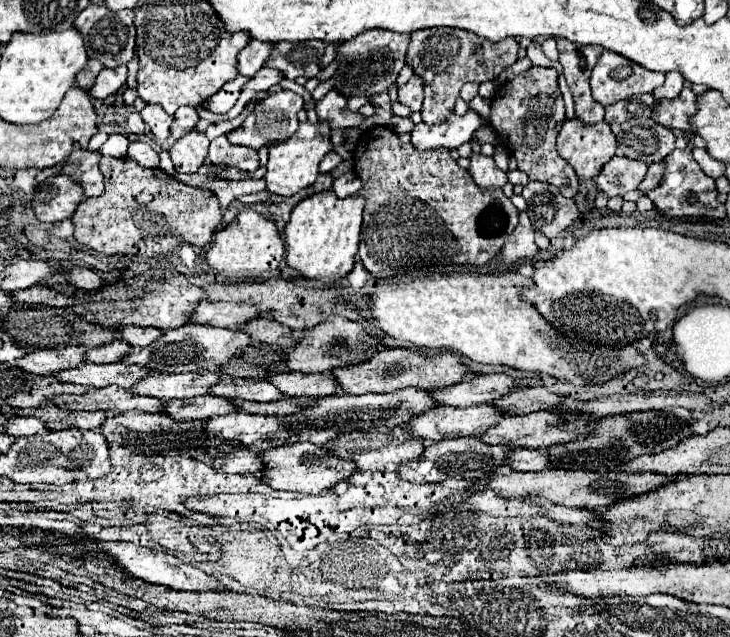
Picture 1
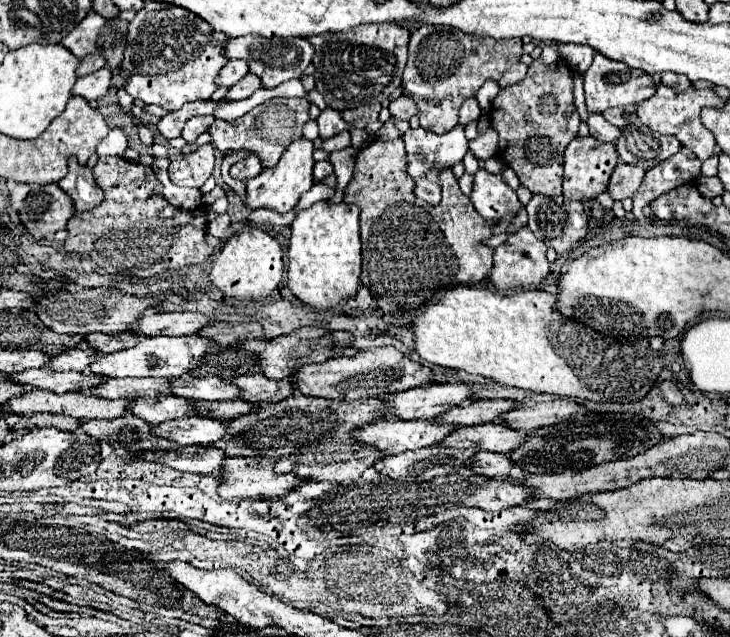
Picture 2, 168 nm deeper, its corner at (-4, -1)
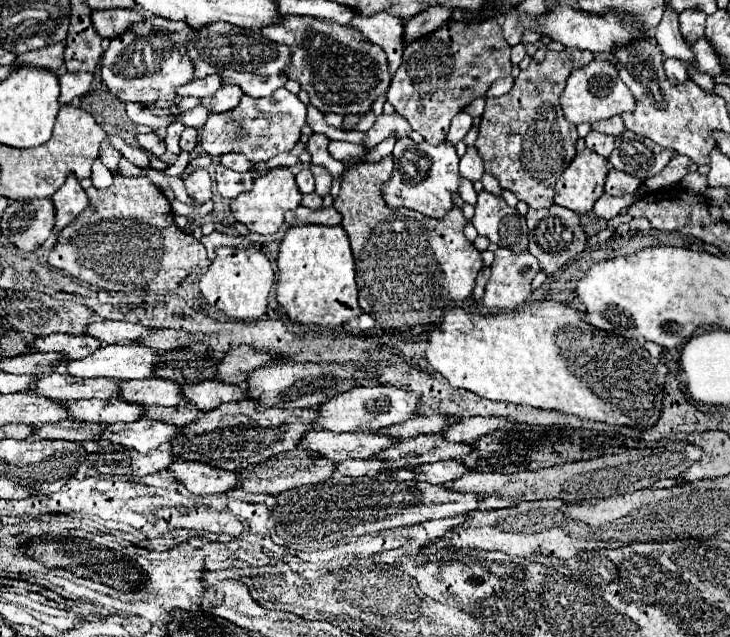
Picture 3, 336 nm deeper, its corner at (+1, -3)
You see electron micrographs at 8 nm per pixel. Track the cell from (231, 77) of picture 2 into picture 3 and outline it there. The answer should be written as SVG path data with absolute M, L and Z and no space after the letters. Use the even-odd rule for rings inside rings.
M207 75L207 77L203 77L203 79L195 79L195 81L179 87L179 89L177 89L177 95L179 95L179 97L189 97L189 95L193 95L193 97L201 97L201 99L203 99L203 97L207 97L207 95L213 95L219 87L221 87L221 77L219 77L219 75Z

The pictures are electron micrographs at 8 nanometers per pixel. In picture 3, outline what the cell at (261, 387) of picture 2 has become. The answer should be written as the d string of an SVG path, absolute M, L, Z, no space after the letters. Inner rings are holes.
M203 381L197 385L185 385L183 393L191 403L195 403L201 411L211 411L227 401L243 401L245 385L231 385L221 381Z

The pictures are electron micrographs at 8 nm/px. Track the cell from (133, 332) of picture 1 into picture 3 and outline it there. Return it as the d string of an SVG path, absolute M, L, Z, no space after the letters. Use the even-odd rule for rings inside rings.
M55 333L49 337L39 337L35 341L35 351L59 351L67 359L83 359L97 349L101 349L101 341L93 339L91 335L73 337L73 335Z

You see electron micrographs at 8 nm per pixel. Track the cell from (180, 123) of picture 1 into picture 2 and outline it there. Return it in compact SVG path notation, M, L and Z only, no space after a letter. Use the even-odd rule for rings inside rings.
M194 117L190 119L186 125L184 125L184 131L182 131L182 137L186 139L186 143L192 143L200 133L208 131L208 127L214 123L214 117Z

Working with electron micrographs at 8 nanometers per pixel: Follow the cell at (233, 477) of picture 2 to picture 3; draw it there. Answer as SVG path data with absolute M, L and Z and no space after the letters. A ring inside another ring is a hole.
M185 461L181 465L173 465L171 471L175 473L175 479L195 495L219 495L237 489L241 485L239 475L235 471L217 469L197 461Z

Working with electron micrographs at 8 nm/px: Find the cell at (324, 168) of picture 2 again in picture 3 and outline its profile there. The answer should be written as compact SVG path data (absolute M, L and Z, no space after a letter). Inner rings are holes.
M303 167L299 173L297 173L297 187L301 193L313 193L315 191L315 179L313 179L313 173L309 171L309 167Z

